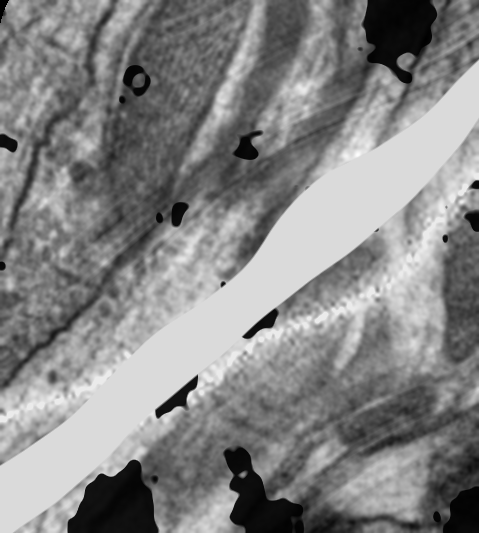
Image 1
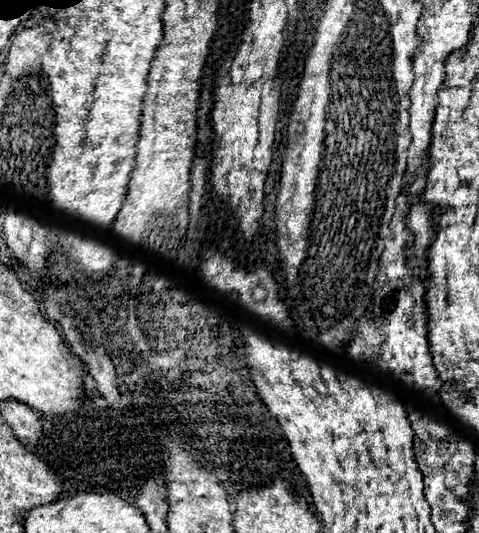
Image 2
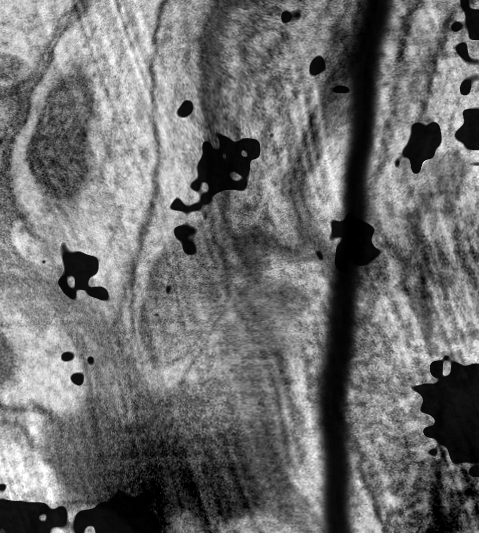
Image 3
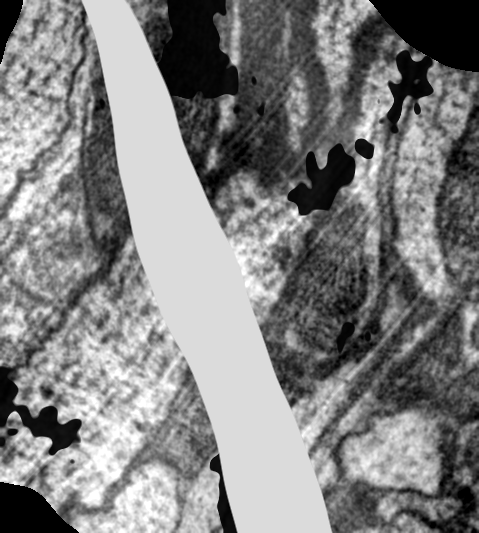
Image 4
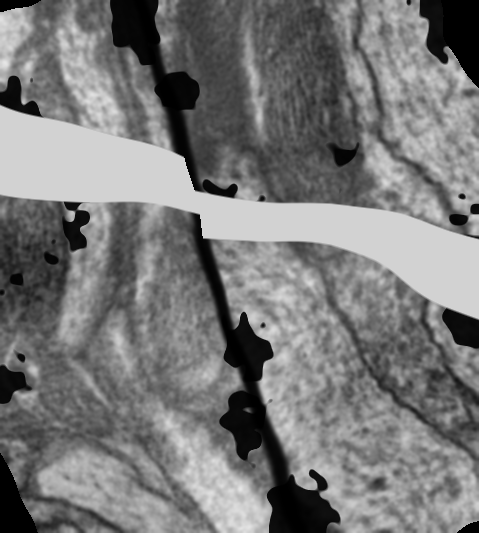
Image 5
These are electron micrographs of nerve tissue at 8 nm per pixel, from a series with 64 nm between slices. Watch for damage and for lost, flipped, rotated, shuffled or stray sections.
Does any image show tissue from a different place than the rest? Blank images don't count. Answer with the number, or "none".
none

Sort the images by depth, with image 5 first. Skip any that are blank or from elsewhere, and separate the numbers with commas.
5, 4, 1, 2, 3

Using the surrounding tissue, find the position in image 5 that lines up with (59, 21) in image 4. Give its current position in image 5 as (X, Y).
(387, 16)

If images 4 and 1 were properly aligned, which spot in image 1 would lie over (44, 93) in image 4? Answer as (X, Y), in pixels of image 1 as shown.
(56, 42)

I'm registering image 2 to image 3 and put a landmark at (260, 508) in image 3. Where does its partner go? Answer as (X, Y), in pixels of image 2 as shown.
(277, 489)

